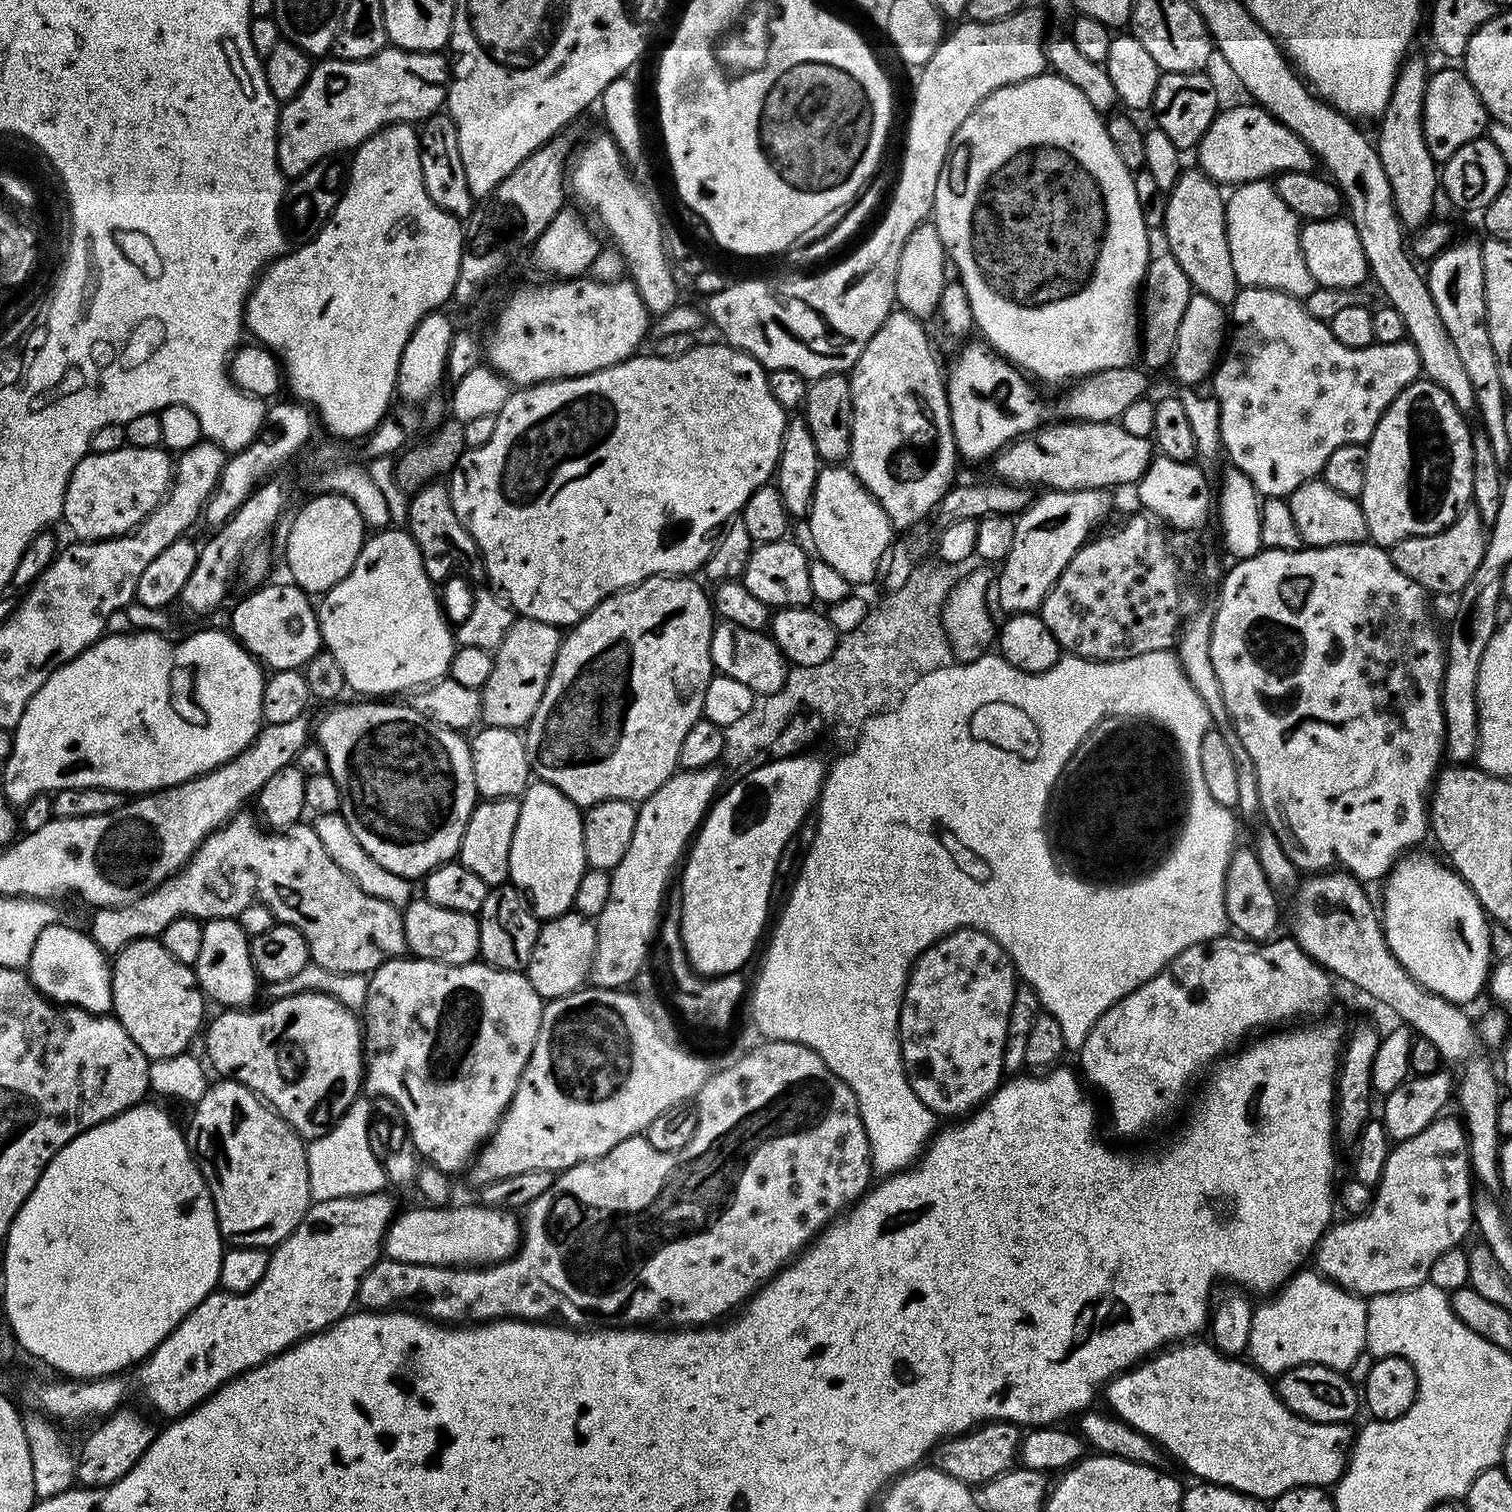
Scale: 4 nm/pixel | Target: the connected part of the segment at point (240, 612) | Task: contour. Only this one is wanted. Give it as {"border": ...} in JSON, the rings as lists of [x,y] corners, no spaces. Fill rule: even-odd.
{"border":[[[295,582],[288,584],[265,583],[257,587],[249,594],[245,600],[240,600],[236,604],[236,609],[230,612],[230,632],[237,640],[243,644],[244,649],[251,656],[256,657],[261,665],[267,666],[272,670],[285,672],[291,668],[297,670],[303,669],[304,665],[310,662],[322,650],[322,641],[320,639],[320,618],[317,609],[310,601],[309,593],[299,588]]]}

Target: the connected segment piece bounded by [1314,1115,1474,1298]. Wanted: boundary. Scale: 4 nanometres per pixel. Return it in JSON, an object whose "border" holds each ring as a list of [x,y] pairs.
{"border":[[[1455,1115],[1447,1116],[1437,1118],[1430,1126],[1426,1126],[1426,1130],[1422,1130],[1422,1134],[1399,1141],[1389,1151],[1382,1178],[1375,1185],[1372,1204],[1367,1213],[1344,1218],[1341,1224],[1333,1223],[1324,1233],[1314,1253],[1315,1267],[1321,1276],[1328,1277],[1332,1283],[1361,1298],[1410,1290],[1427,1281],[1430,1266],[1434,1266],[1438,1254],[1446,1254],[1446,1250],[1465,1243],[1464,1235],[1468,1231],[1471,1233],[1474,1228],[1474,1177],[1468,1153],[1468,1134]]]}

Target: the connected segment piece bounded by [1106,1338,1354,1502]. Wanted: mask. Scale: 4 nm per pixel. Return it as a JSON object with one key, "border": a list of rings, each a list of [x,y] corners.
{"border":[[[1200,1338],[1193,1339],[1191,1342],[1176,1342],[1141,1360],[1139,1364],[1129,1368],[1127,1372],[1122,1372],[1119,1376],[1112,1377],[1106,1385],[1109,1404],[1107,1407],[1111,1409],[1118,1419],[1125,1420],[1127,1424],[1134,1426],[1134,1430],[1146,1434],[1155,1444],[1159,1444],[1171,1459],[1173,1456],[1190,1475],[1196,1476],[1192,1478],[1197,1481],[1216,1484],[1220,1488],[1232,1488],[1243,1496],[1255,1496],[1261,1502],[1272,1502],[1284,1491],[1292,1490],[1296,1487],[1324,1488],[1325,1486],[1335,1485],[1340,1475],[1344,1473],[1344,1467],[1348,1464],[1350,1449],[1354,1444],[1353,1433],[1351,1431],[1348,1433],[1348,1430],[1350,1430],[1349,1425],[1319,1424],[1318,1422],[1303,1420],[1281,1402],[1273,1381],[1265,1373],[1251,1363],[1245,1362],[1243,1364],[1244,1362],[1240,1358],[1223,1356],[1218,1349],[1212,1347],[1211,1343],[1204,1341],[1203,1344]]]}

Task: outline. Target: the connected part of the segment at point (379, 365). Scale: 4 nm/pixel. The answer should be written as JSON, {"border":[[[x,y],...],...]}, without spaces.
{"border":[[[401,122],[399,124],[389,124],[387,128],[381,128],[380,131],[373,134],[369,140],[364,141],[359,148],[355,149],[354,155],[351,157],[350,167],[346,177],[346,187],[340,193],[340,200],[336,203],[336,209],[332,211],[328,221],[324,223],[324,227],[311,237],[307,242],[299,245],[300,249],[297,252],[289,251],[287,254],[280,257],[279,260],[273,260],[263,272],[260,273],[257,281],[252,286],[252,292],[248,295],[248,301],[244,303],[244,322],[247,331],[253,332],[255,339],[264,347],[269,348],[271,352],[276,353],[281,365],[282,376],[286,381],[286,388],[293,392],[295,399],[305,406],[311,406],[314,409],[315,415],[324,423],[324,428],[332,436],[337,436],[340,440],[356,440],[367,437],[368,433],[373,432],[389,415],[388,403],[394,400],[396,396],[396,379],[398,378],[398,362],[402,358],[402,350],[406,350],[406,342],[410,342],[410,334],[414,334],[414,330],[418,326],[418,322],[422,322],[422,318],[426,318],[426,314],[443,309],[444,303],[447,300],[451,301],[454,297],[454,286],[458,282],[458,266],[462,262],[462,250],[464,249],[464,234],[465,229],[462,227],[461,221],[457,217],[450,215],[446,210],[442,210],[438,206],[434,206],[434,202],[430,198],[430,194],[426,194],[426,186],[422,182],[422,166],[420,165],[420,138],[417,129],[411,123]]]}

